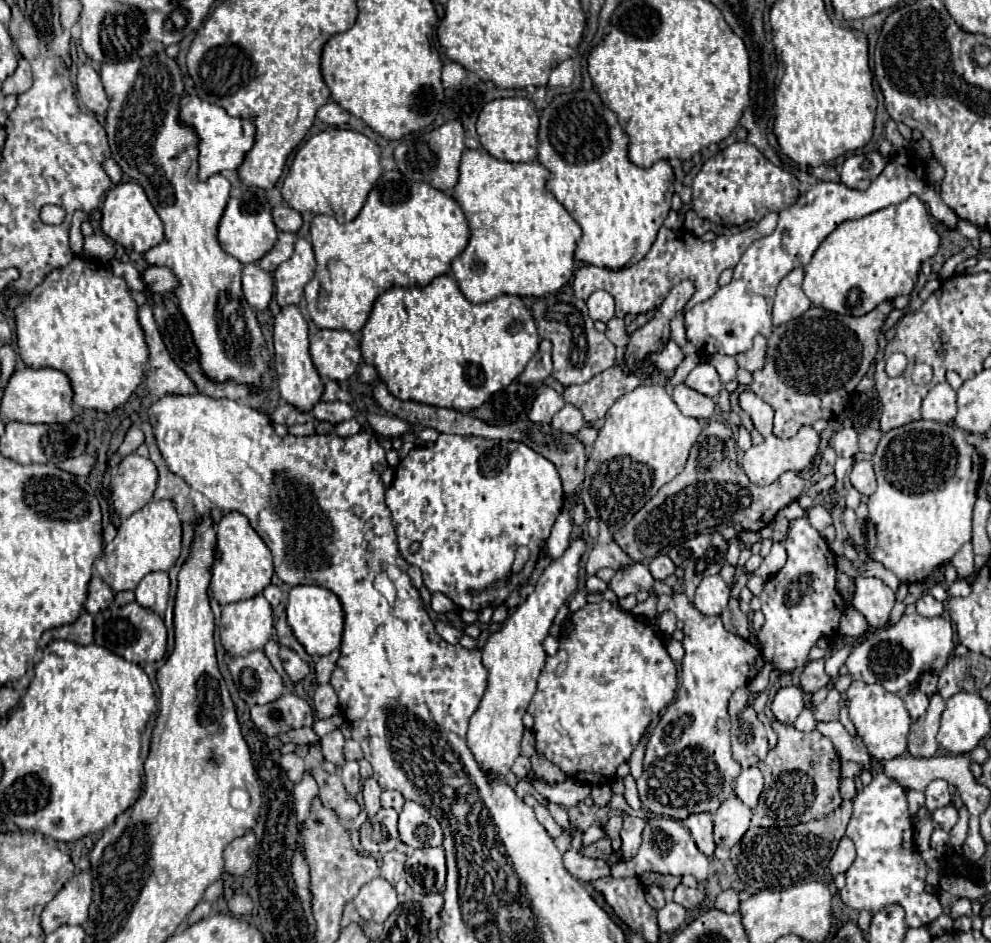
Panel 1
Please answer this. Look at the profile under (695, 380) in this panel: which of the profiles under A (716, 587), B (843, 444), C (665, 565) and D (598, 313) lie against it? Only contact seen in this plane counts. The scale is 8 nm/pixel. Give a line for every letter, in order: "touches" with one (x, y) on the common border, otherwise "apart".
A: apart
B: apart
C: apart
D: apart

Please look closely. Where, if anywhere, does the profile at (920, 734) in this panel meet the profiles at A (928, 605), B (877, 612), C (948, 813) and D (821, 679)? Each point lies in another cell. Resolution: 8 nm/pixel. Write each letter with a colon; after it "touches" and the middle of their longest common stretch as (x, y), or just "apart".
A: apart
B: apart
C: apart
D: apart

